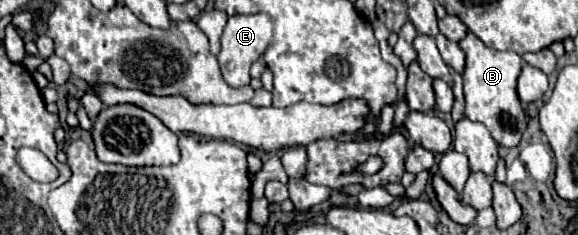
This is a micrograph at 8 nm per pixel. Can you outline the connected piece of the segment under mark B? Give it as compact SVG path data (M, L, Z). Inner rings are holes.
M469 33L463 41L459 41L459 47L465 51L467 55L467 65L465 65L465 73L463 73L463 91L465 91L465 117L469 117L471 121L479 121L483 123L491 137L503 145L503 147L517 147L521 141L521 135L527 129L527 119L525 119L525 109L521 107L519 95L517 95L517 79L523 67L523 59L521 55L517 55L515 51L497 51L491 49L487 45L483 45L483 41L479 41L479 37L475 37L473 33Z

